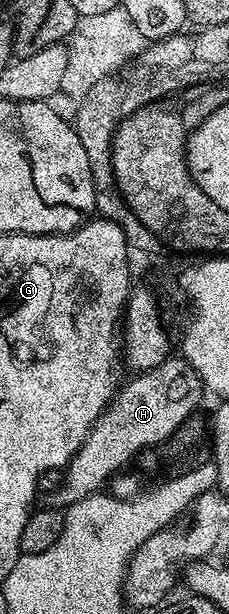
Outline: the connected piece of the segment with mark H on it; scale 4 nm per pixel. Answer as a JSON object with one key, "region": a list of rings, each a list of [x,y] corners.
{"region":[[[169,357],[161,365],[148,371],[138,372],[122,384],[115,392],[111,406],[100,415],[91,426],[81,449],[73,456],[65,468],[67,476],[55,491],[54,506],[66,509],[85,497],[96,494],[99,487],[111,476],[122,472],[123,467],[134,455],[142,453],[146,447],[158,448],[166,444],[171,436],[196,414],[199,402],[205,396],[205,388],[197,369],[182,357]]]}

